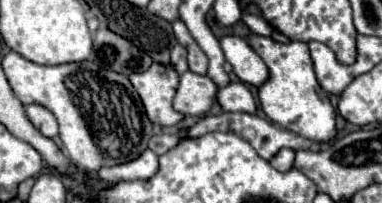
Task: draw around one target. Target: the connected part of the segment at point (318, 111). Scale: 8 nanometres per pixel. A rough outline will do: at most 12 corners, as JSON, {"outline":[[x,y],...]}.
{"outline":[[248,35],[270,75],[270,121],[312,141],[336,135],[308,45]]}

